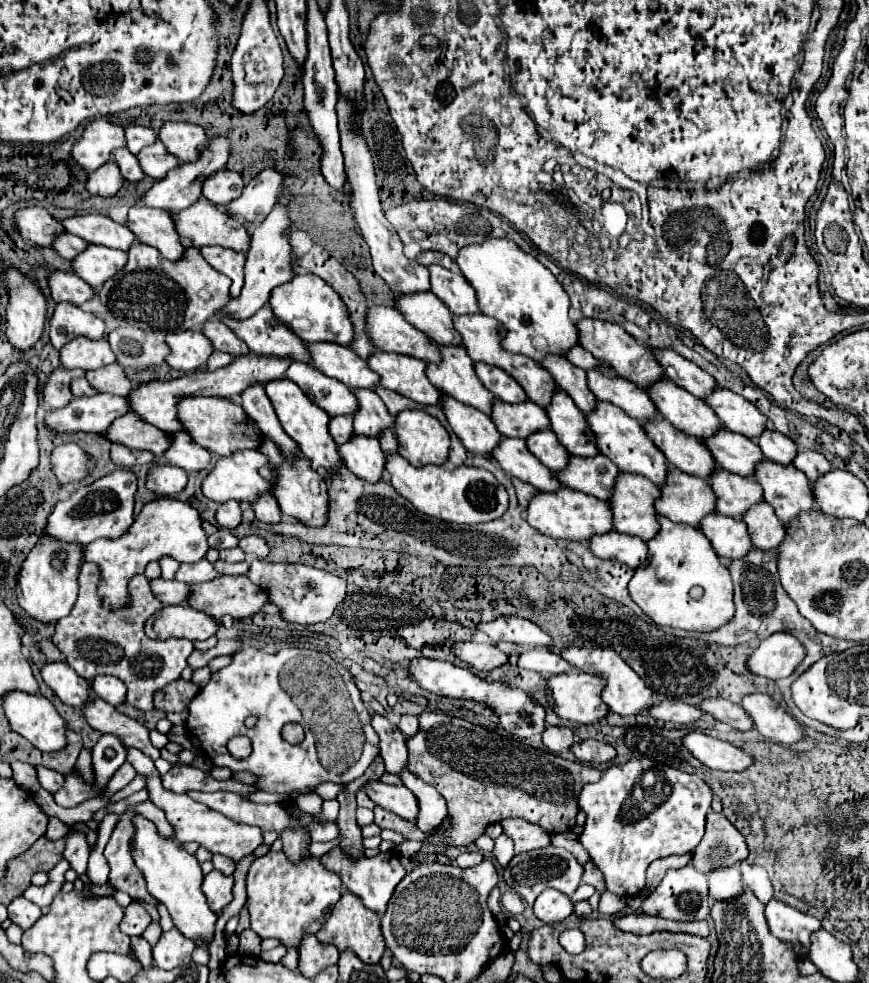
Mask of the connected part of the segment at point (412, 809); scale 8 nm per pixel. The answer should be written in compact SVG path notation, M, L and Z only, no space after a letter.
M369 780L363 786L365 794L381 808L395 812L397 816L415 822L419 806L417 806L417 798L411 794L409 788L405 786L391 786L391 784L383 784L381 780Z

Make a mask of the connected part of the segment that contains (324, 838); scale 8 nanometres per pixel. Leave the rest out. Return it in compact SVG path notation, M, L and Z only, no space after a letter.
M303 816L301 818L301 826L307 826L309 828L311 840L315 840L315 842L329 842L329 840L333 840L333 838L339 836L339 828L333 822L317 824L309 816Z

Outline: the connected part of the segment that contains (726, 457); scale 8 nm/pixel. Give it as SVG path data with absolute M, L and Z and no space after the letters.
M721 428L713 438L705 438L703 444L715 458L715 464L739 474L739 476L753 476L755 466L763 460L759 446L741 434L729 432Z

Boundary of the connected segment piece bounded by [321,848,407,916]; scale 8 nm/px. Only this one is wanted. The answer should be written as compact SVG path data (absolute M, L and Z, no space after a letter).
M333 848L333 850L329 850L327 854L323 854L321 862L323 862L325 868L339 872L341 878L343 878L343 886L345 886L349 892L357 894L367 908L379 912L379 916L383 916L385 906L387 906L389 898L393 896L395 886L401 882L401 878L403 878L405 872L407 872L407 870L403 868L401 860L399 860L399 852L397 852L397 850L379 852L379 854L373 856L373 858L367 858L367 856L351 858L349 854L341 852L339 848Z

